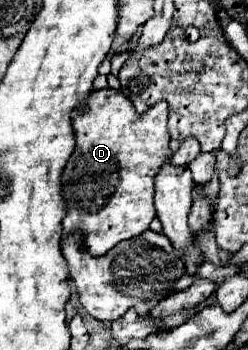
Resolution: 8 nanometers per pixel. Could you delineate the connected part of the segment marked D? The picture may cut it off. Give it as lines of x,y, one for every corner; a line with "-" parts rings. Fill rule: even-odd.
101,89
89,97
85,111
73,113
77,147
63,171
67,199
63,237
81,231
85,235
85,251
105,255
117,243
147,231
155,217
155,177
173,155
167,131
169,105
167,101
159,101
149,111
137,113
121,91

